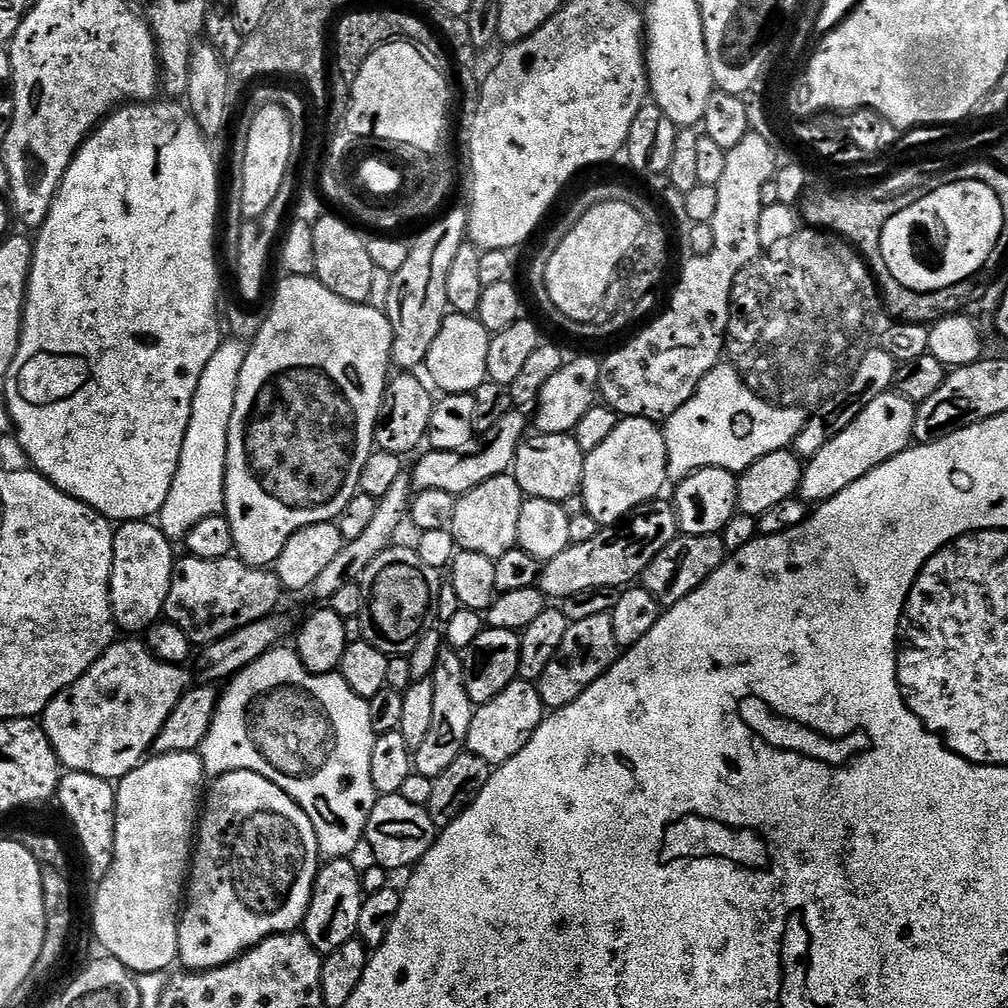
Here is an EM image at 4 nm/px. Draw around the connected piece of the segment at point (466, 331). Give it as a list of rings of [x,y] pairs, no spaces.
[[[452,312],[442,322],[442,330],[438,330],[438,338],[430,345],[430,354],[426,361],[427,379],[437,384],[441,393],[471,392],[473,394],[488,379],[486,357],[490,354],[492,336],[482,326],[476,316],[464,316],[460,312]]]

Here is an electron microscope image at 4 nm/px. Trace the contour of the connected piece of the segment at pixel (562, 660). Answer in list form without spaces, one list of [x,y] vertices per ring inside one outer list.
[[[594,614],[594,618],[582,618],[577,624],[569,623],[562,646],[550,658],[550,666],[540,675],[538,687],[545,709],[565,708],[578,699],[598,678],[611,670],[618,659],[618,649],[614,638],[614,622],[609,614]]]

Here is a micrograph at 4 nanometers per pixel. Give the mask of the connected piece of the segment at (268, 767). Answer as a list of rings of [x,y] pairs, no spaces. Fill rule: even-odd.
[[[277,646],[272,651],[262,654],[262,658],[250,662],[250,666],[246,666],[238,675],[233,676],[223,685],[224,692],[222,688],[216,701],[216,712],[210,722],[210,730],[204,741],[201,742],[198,751],[201,758],[204,759],[204,770],[209,777],[225,776],[228,772],[238,770],[250,770],[254,774],[262,774],[262,778],[274,782],[274,786],[281,788],[310,818],[318,838],[321,857],[348,858],[365,839],[370,814],[378,799],[378,793],[374,790],[374,782],[370,782],[370,754],[374,754],[374,742],[377,738],[374,726],[370,726],[370,706],[368,701],[363,700],[358,694],[354,694],[354,690],[350,690],[350,686],[341,678],[339,671],[312,672],[300,661],[299,652],[291,647],[288,647],[289,649],[284,647]]]

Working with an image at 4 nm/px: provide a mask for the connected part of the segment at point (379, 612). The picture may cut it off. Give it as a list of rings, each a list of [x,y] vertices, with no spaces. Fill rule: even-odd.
[[[389,546],[385,548],[374,562],[365,570],[358,583],[364,590],[364,607],[362,617],[365,624],[364,639],[382,650],[389,658],[394,656],[411,656],[414,646],[426,638],[426,634],[437,627],[440,614],[440,589],[442,587],[441,573],[434,566],[426,566],[422,558],[417,554],[415,547],[396,548]]]

